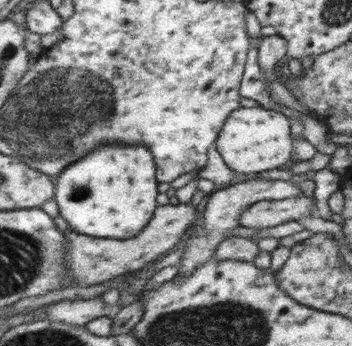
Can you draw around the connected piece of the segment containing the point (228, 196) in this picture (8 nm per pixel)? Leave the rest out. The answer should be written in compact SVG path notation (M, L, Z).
M249 179L248 181L232 182L214 189L200 205L201 232L189 238L185 252L180 256L180 271L177 275L191 276L200 264L210 260L214 255L215 248L228 236L230 230L238 225L240 214L243 214L250 204L261 200L293 198L301 194L301 191L289 180Z

